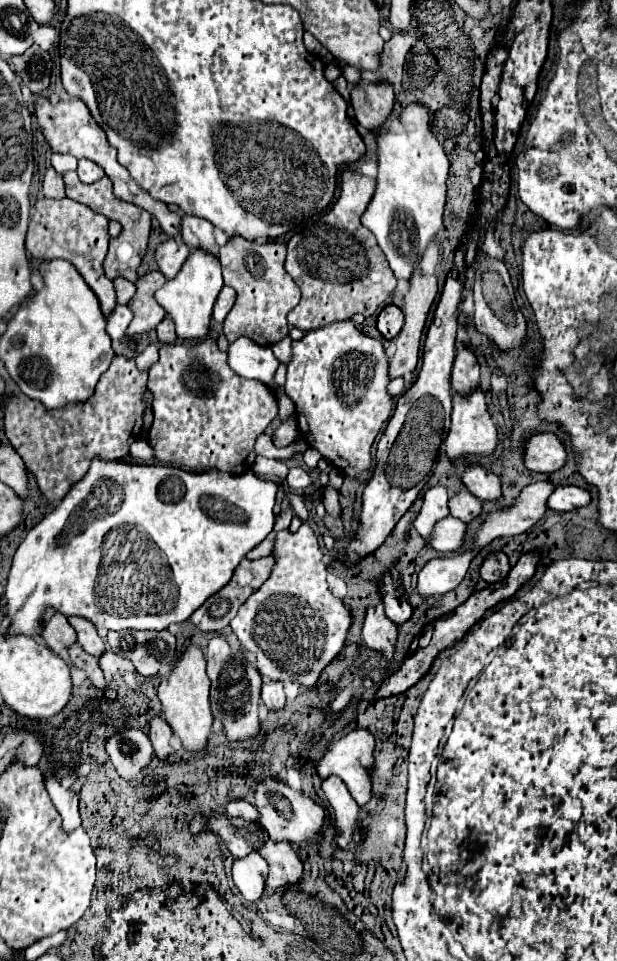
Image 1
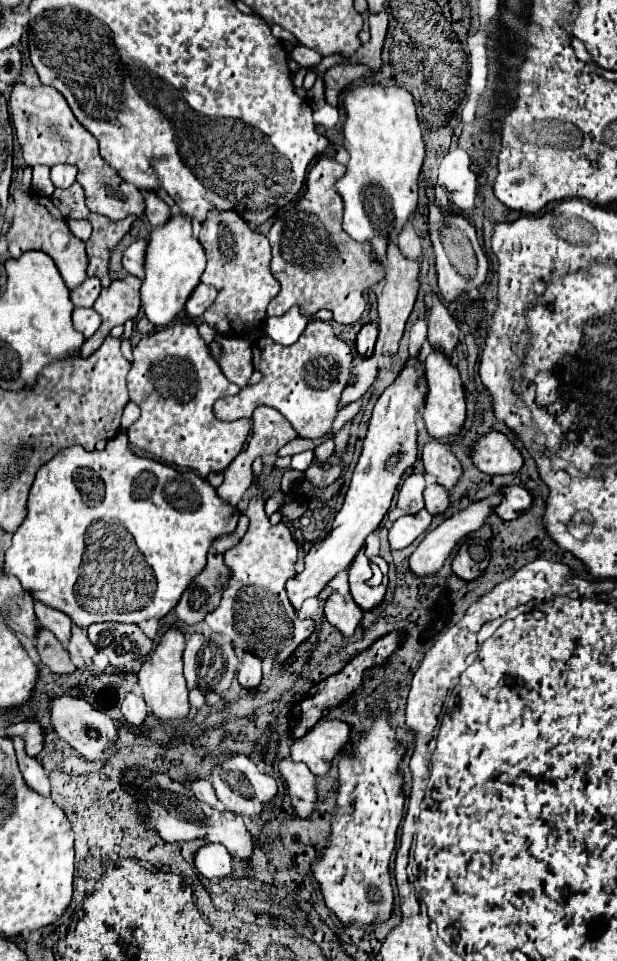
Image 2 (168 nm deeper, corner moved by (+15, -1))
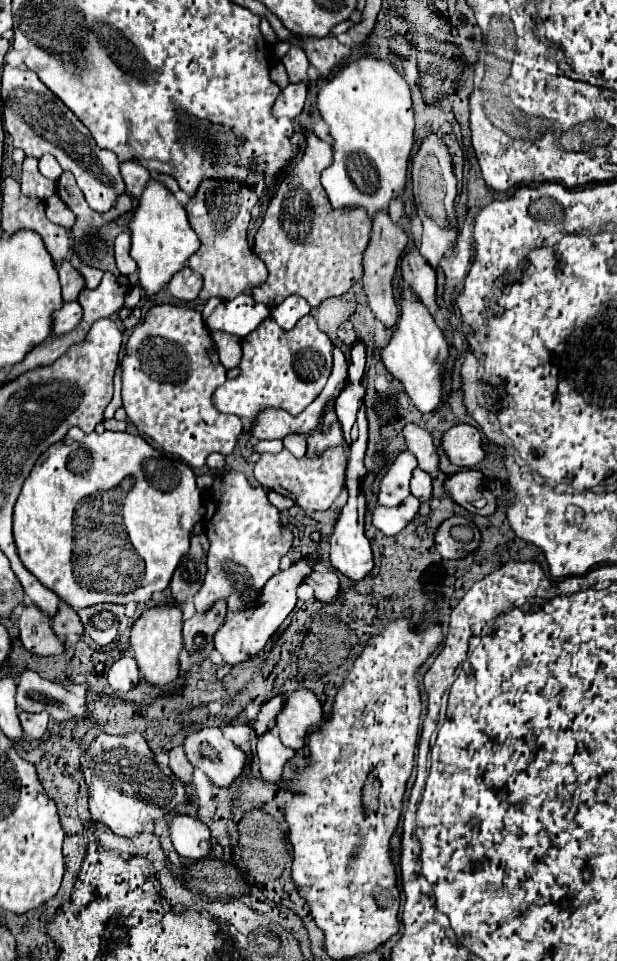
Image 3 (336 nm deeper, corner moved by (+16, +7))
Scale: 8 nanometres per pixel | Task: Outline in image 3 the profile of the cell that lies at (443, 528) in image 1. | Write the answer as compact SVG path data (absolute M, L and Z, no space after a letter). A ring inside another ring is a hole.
M408 497L404 499L404 503L396 505L396 507L384 507L384 505L376 505L372 511L372 525L382 531L384 535L392 537L396 533L400 533L416 515L420 507L420 501L416 497Z

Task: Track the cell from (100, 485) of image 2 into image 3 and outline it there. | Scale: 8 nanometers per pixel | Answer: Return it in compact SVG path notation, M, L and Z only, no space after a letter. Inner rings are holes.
M72 427L72 431L68 431L68 435L60 443L54 443L44 455L40 455L28 479L24 481L18 501L14 505L14 541L16 541L16 549L24 567L40 583L50 587L62 601L72 605L76 611L96 605L96 603L120 603L120 605L128 601L144 603L144 601L150 601L154 591L164 591L170 585L170 577L176 565L180 563L182 555L190 547L188 537L194 525L202 521L202 517L204 517L204 505L200 499L200 489L196 487L196 475L192 473L188 465L166 457L140 435L130 435L126 431L124 433L104 431L102 435L98 435L98 433L82 433L78 427Z

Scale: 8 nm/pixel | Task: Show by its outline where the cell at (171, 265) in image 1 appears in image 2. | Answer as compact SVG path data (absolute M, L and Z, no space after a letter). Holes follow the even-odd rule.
M137 239L123 253L123 267L139 279L145 277L143 273L145 271L145 245L147 245L147 239Z

